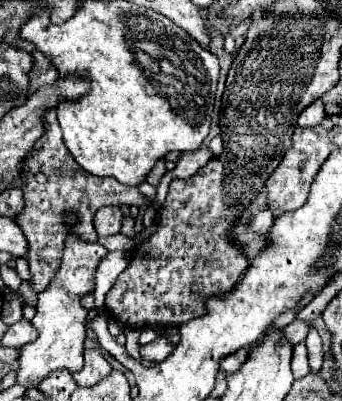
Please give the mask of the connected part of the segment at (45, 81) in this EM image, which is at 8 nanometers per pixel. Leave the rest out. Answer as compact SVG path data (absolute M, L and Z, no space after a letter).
M33 52L33 68L31 68L31 76L29 76L29 90L37 92L43 86L51 86L53 82L57 82L59 74L55 70L55 66L49 62L49 58L45 58L41 52Z

